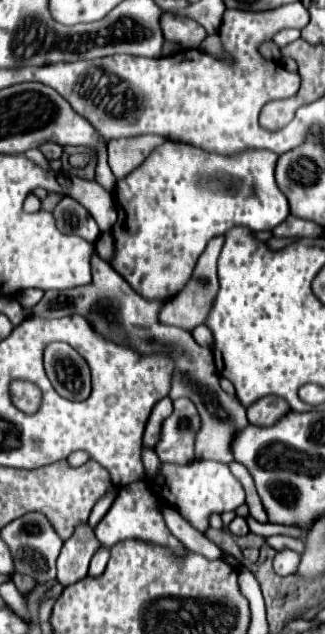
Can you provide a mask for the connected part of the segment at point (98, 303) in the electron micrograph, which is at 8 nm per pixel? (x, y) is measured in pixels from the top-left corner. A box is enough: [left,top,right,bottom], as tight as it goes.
[25,255,267,523]

